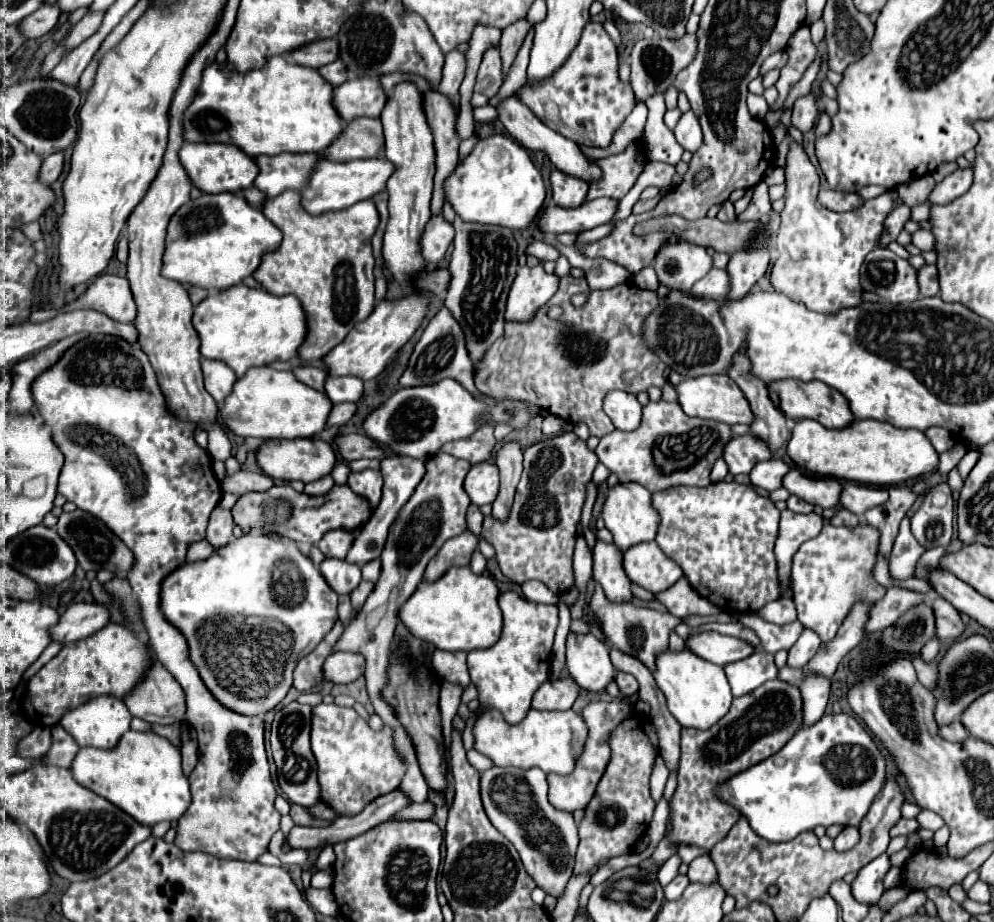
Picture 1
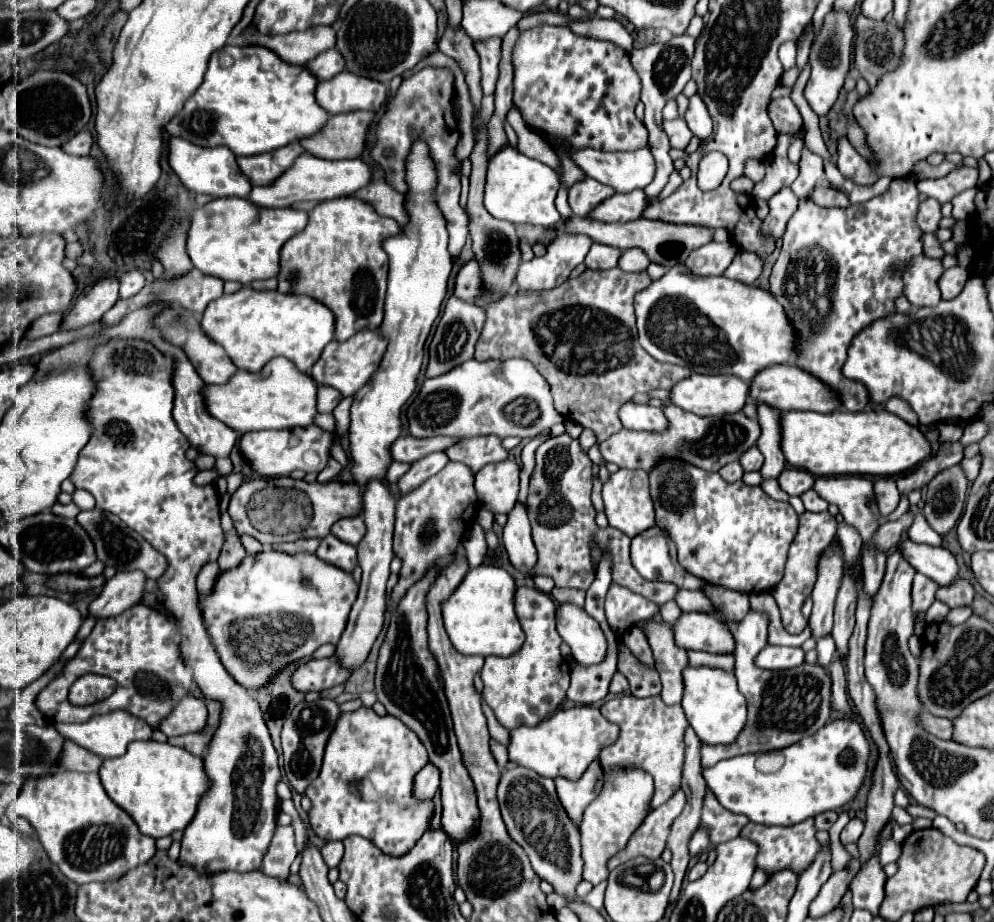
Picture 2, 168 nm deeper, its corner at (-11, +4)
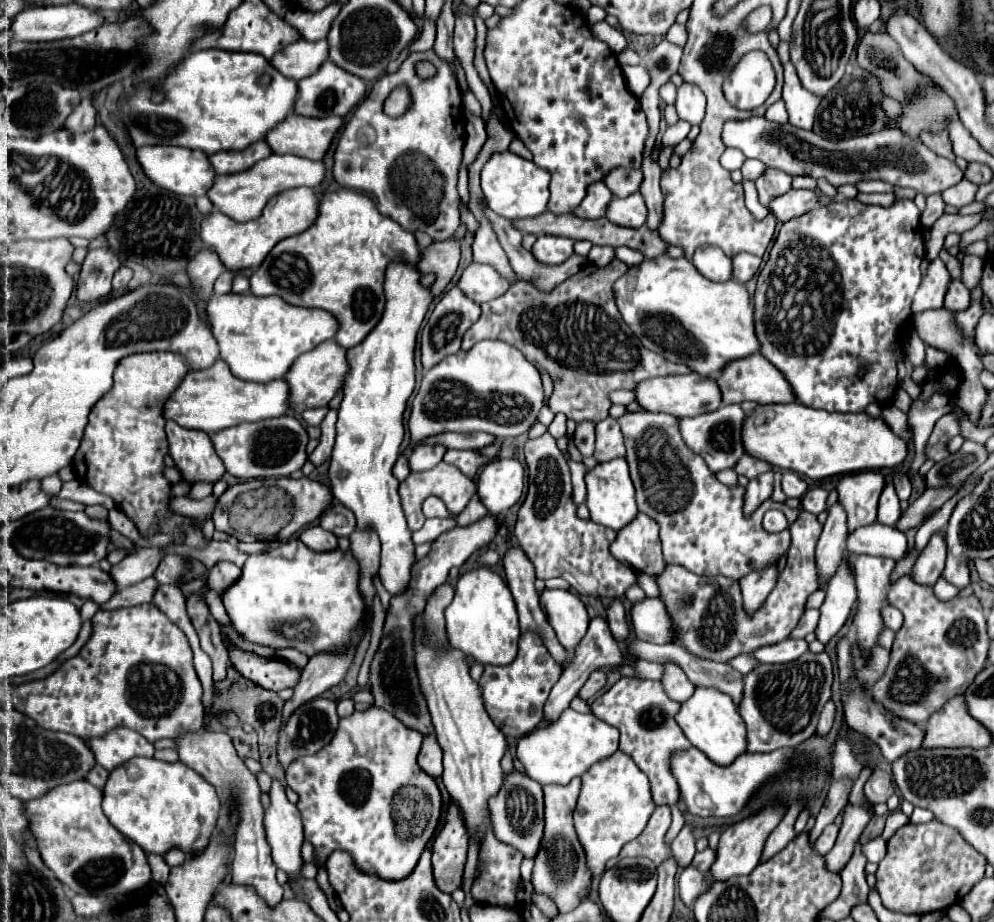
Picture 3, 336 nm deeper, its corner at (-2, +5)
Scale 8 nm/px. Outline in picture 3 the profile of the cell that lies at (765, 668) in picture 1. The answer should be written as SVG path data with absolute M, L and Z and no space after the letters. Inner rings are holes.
M783 640L779 644L757 648L753 656L763 664L787 664L797 660L805 652L807 652L805 640Z

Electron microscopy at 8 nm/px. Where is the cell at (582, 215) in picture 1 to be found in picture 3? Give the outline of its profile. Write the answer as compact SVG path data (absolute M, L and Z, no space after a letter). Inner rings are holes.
M639 192L631 194L629 198L613 198L607 206L607 220L619 226L639 228L645 224L645 218L647 218L647 208Z

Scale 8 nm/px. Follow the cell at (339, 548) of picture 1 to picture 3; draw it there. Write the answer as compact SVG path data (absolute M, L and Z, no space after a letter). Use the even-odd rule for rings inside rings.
M335 502L333 508L329 508L321 520L319 520L319 526L333 532L337 538L341 536L349 536L351 532L355 532L357 528L357 520L355 516L351 514L351 510L347 510L343 504Z

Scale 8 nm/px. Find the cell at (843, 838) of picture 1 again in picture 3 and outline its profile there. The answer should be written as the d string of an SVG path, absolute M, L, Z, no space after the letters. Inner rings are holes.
M837 824L827 826L827 830L823 832L823 836L819 836L819 840L815 842L815 850L817 850L819 854L827 854L827 852L833 848L833 844L835 844L837 834L839 834L839 826L837 826Z

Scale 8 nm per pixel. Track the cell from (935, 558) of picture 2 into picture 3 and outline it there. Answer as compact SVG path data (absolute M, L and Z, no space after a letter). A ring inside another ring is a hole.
M879 522L851 532L847 538L847 550L851 550L853 554L883 556L895 562L903 560L909 554L905 534L895 530L893 526L883 526Z

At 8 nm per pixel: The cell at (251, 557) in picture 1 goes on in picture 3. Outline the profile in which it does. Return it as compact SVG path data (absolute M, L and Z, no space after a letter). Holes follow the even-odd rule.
M293 538L291 542L267 550L265 554L251 554L243 566L241 578L221 594L221 600L227 616L231 618L231 628L243 640L275 650L297 648L299 652L307 652L309 656L313 656L321 650L335 650L351 642L353 630L363 622L365 604L357 590L357 580L359 568L351 552L343 554L341 550L333 550L331 554L319 554L303 546L301 540Z

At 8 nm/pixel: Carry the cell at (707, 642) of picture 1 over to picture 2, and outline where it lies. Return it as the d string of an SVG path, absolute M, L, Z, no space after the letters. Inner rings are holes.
M702 611L682 613L678 621L670 625L670 629L674 633L678 647L710 651L710 653L732 653L734 651L732 631L708 613L702 613Z

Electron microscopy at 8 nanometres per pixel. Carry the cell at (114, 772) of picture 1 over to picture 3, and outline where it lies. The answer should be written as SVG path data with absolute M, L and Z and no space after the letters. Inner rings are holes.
M141 756L141 758L131 758L123 766L117 766L115 770L109 772L107 784L103 786L103 812L123 836L139 844L147 854L149 852L165 854L173 846L181 848L185 854L193 854L207 846L221 812L221 802L215 786L211 786L205 778L195 774L195 770L183 764L181 760L163 762L157 758Z

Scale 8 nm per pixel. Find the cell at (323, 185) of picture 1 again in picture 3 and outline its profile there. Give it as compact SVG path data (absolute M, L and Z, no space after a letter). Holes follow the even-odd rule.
M273 154L271 158L265 158L263 162L259 162L259 166L253 166L251 170L243 172L243 174L229 174L229 176L217 176L213 188L207 192L207 196L211 198L213 206L227 214L229 218L237 220L237 222L249 222L259 218L259 214L263 212L263 208L267 206L267 202L271 198L275 198L277 194L285 192L285 190L293 190L293 188L315 188L325 180L325 164L319 160L309 160L309 158L301 158L301 156L293 156L293 154Z

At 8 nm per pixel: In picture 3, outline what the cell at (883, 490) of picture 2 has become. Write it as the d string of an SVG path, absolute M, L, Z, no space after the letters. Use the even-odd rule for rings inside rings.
M887 482L883 492L881 492L881 498L879 498L877 520L881 524L895 526L895 522L899 520L899 514L901 514L901 506L899 506L899 498L897 498L895 486L893 486L893 482Z

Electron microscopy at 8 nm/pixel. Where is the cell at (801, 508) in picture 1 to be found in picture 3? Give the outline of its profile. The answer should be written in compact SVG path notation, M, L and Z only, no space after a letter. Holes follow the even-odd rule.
M811 488L801 498L801 504L803 504L803 510L807 510L811 514L819 514L825 510L825 500L827 500L827 490Z

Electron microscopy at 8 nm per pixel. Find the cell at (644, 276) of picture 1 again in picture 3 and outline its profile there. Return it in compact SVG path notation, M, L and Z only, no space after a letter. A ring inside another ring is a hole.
M617 248L617 258L623 260L627 266L635 266L635 264L641 264L645 260L639 252L633 252L631 248Z

